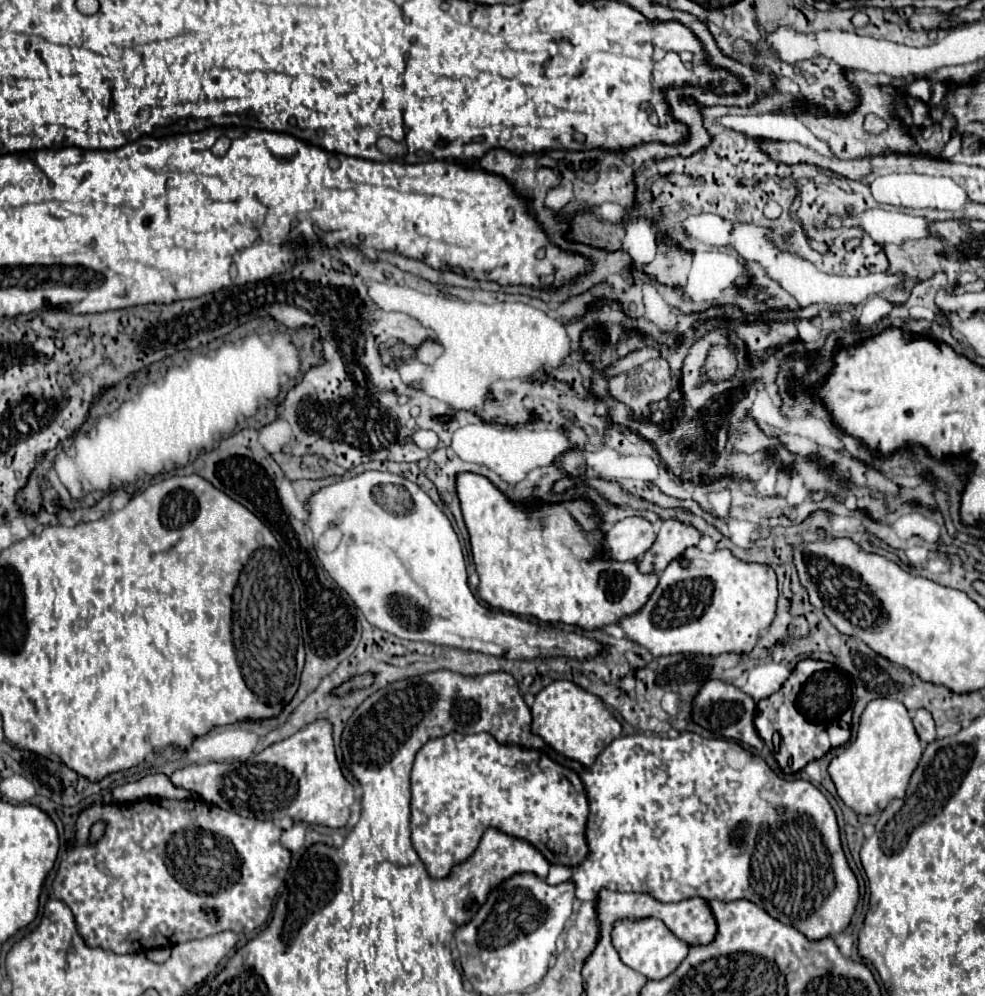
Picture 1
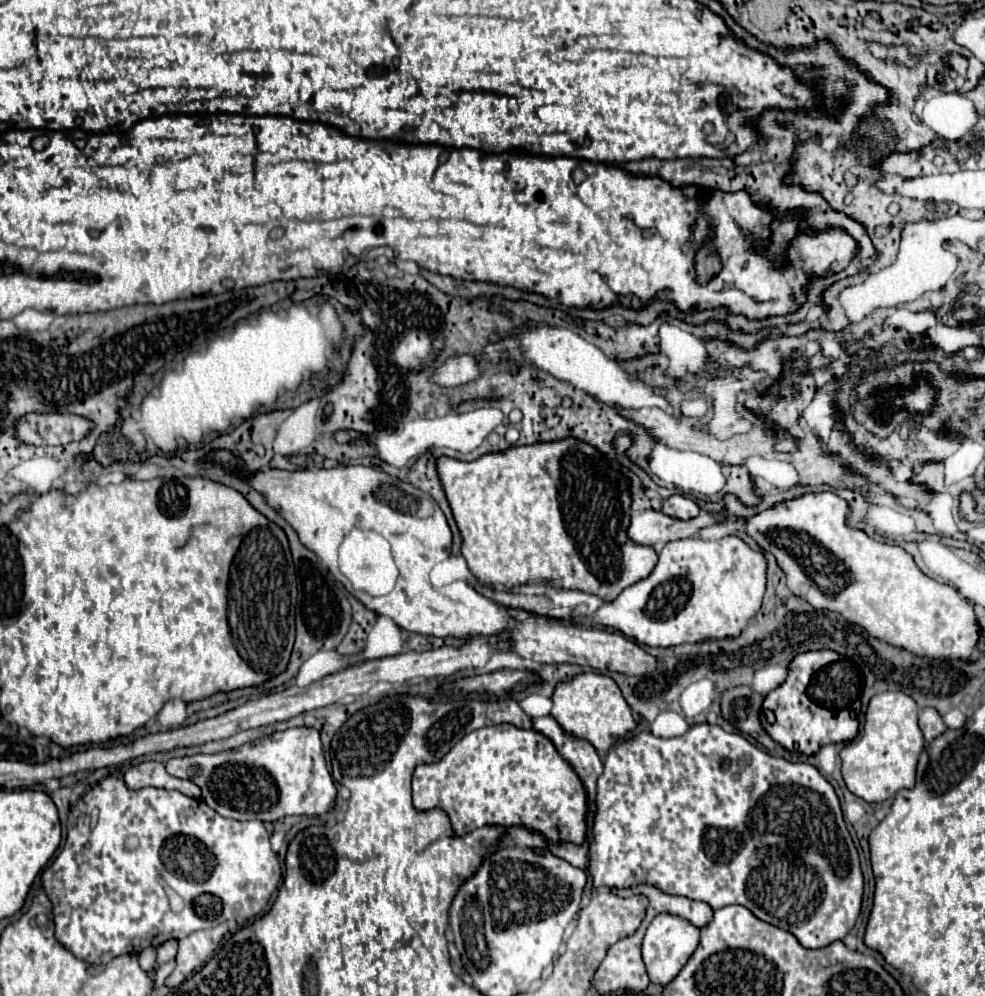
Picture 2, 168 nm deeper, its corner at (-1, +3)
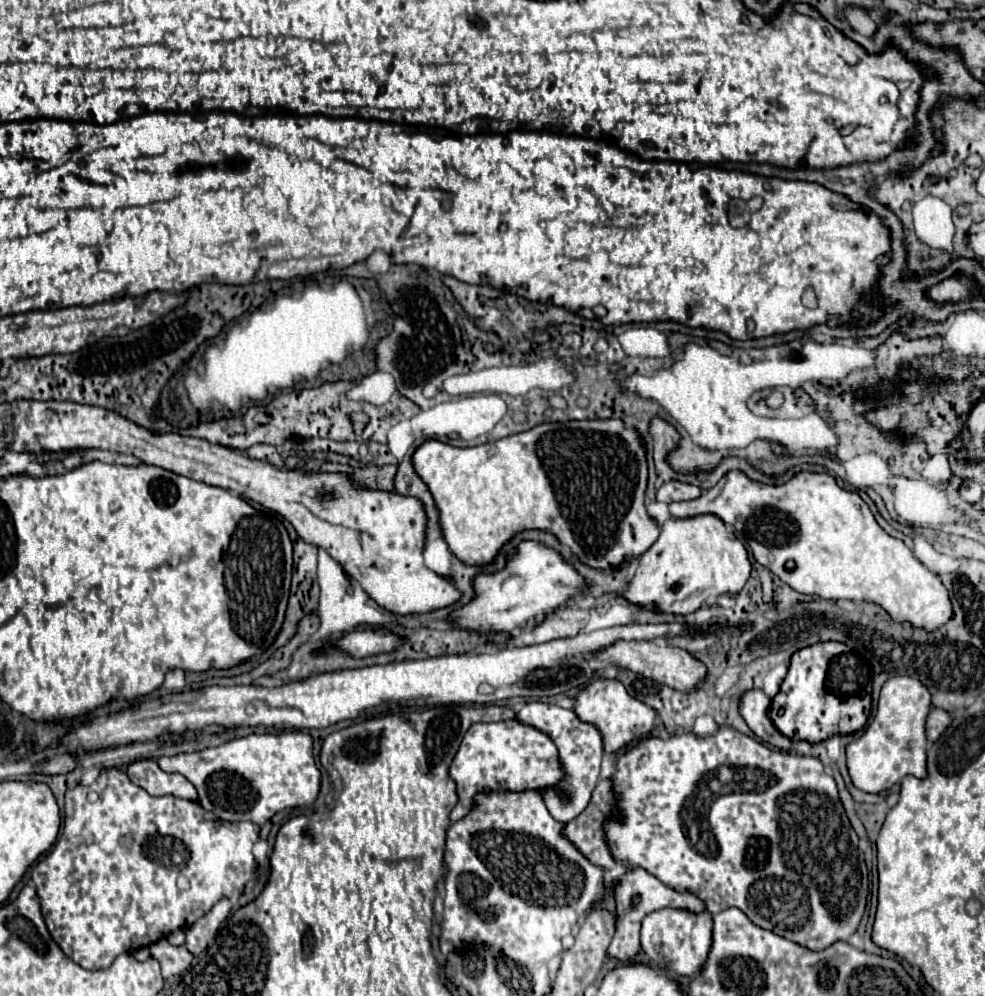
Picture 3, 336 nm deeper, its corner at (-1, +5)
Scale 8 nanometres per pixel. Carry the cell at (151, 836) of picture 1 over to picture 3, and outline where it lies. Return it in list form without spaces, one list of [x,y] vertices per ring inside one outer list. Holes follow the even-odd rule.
[[[118,768],[102,770],[98,780],[92,786],[74,786],[66,792],[66,804],[64,804],[64,832],[52,846],[52,850],[32,868],[32,880],[36,884],[36,894],[40,898],[40,908],[44,922],[48,922],[48,930],[54,938],[54,942],[62,948],[62,952],[72,958],[76,964],[80,964],[86,970],[100,970],[108,968],[114,958],[122,952],[134,952],[142,946],[150,946],[158,942],[160,938],[166,938],[170,932],[178,928],[190,928],[218,898],[230,896],[234,890],[242,890],[250,882],[256,880],[256,870],[254,870],[254,856],[252,856],[252,846],[258,840],[260,828],[254,826],[252,822],[222,822],[214,818],[214,814],[202,810],[198,802],[192,800],[180,800],[174,796],[150,796],[144,788],[136,786],[130,782],[126,772]]]

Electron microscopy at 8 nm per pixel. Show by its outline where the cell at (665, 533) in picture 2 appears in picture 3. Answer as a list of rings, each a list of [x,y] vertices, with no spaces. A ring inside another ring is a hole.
[[[732,470],[722,480],[694,500],[672,502],[670,512],[674,518],[688,518],[694,514],[716,514],[726,524],[732,524],[736,532],[744,532],[744,540],[754,554],[754,560],[772,570],[790,588],[802,594],[816,594],[826,600],[866,600],[882,606],[890,612],[894,622],[910,622],[924,630],[936,630],[942,622],[948,622],[952,614],[950,594],[940,582],[938,574],[930,572],[902,542],[886,534],[870,512],[868,504],[850,490],[844,490],[836,480],[822,472],[798,472],[780,486],[762,484],[750,480],[746,474]]]

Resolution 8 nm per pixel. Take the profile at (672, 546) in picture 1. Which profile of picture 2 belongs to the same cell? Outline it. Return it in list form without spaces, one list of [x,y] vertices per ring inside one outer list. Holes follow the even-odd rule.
[[[680,494],[670,496],[668,500],[662,502],[662,512],[670,518],[678,518],[678,520],[692,520],[700,514],[698,504],[692,498],[684,498]]]

